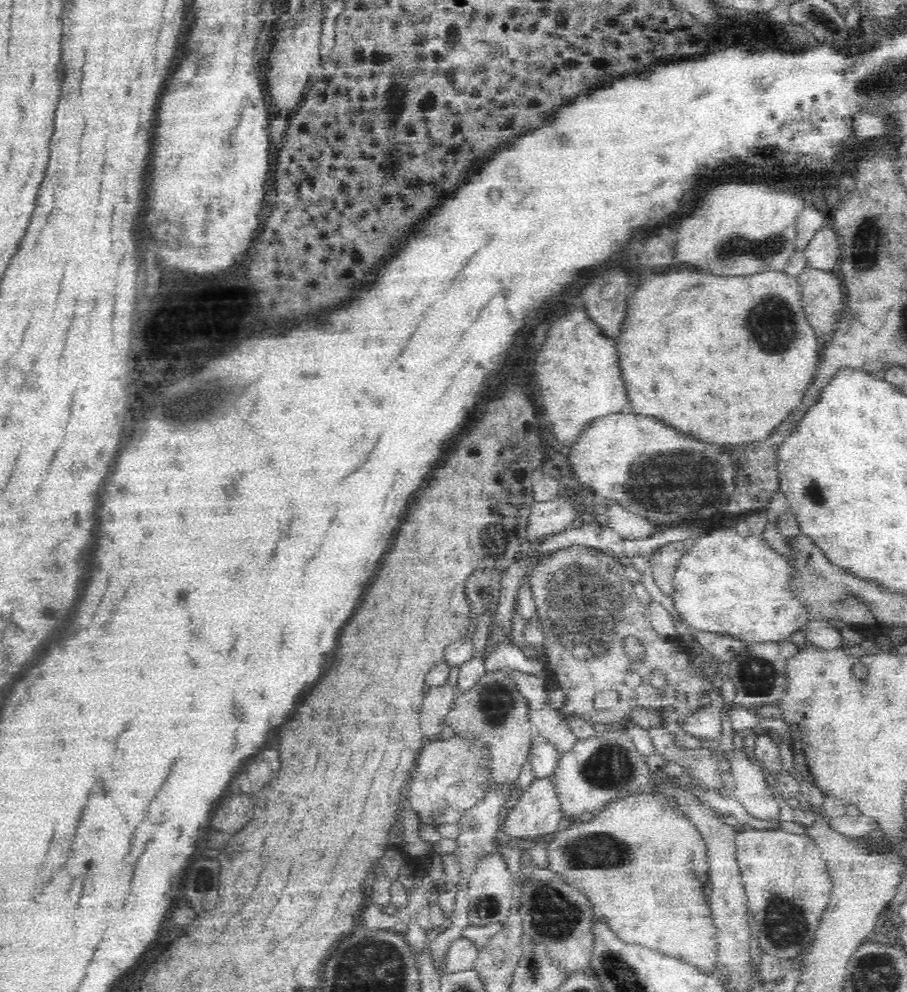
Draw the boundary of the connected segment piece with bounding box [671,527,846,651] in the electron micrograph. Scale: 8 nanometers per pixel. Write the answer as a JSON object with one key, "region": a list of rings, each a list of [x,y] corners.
{"region":[[[734,527],[713,529],[700,536],[678,559],[671,578],[671,597],[680,614],[679,619],[692,630],[728,635],[749,643],[788,640],[792,633],[802,630],[804,642],[814,648],[828,651],[844,648],[844,638],[839,637],[829,622],[810,621],[805,606],[795,600],[791,592],[786,592],[786,574],[790,574],[790,570],[786,570],[786,558],[776,554],[764,537],[750,533],[740,536]]]}

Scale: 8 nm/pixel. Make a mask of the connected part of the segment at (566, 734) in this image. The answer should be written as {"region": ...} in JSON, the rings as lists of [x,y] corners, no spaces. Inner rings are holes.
{"region":[[[547,706],[542,710],[530,709],[529,715],[534,733],[547,738],[558,751],[568,752],[578,741],[575,731],[562,719],[560,711],[552,711]]]}

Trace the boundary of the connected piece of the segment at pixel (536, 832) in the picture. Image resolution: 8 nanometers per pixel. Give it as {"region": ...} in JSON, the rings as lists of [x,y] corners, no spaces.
{"region":[[[553,777],[534,779],[530,786],[522,792],[519,799],[514,803],[502,824],[502,834],[516,838],[516,840],[539,840],[551,837],[559,830],[559,824],[563,812],[559,809],[559,802],[555,796]]]}

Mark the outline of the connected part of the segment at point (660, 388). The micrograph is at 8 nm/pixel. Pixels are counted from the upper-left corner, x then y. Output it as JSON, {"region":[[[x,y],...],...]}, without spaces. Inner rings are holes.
{"region":[[[670,270],[667,274],[648,276],[636,285],[633,299],[629,302],[626,318],[616,340],[625,394],[630,398],[636,414],[654,416],[666,426],[672,426],[678,432],[688,434],[690,438],[700,442],[718,444],[718,446],[740,446],[768,438],[778,426],[778,422],[782,422],[782,418],[786,418],[790,410],[796,409],[798,402],[802,400],[803,394],[814,380],[818,368],[818,352],[822,350],[818,338],[806,318],[797,277],[788,275],[785,271],[763,270],[738,276],[712,276],[712,274],[694,274],[690,270],[682,270],[682,272]]]}

